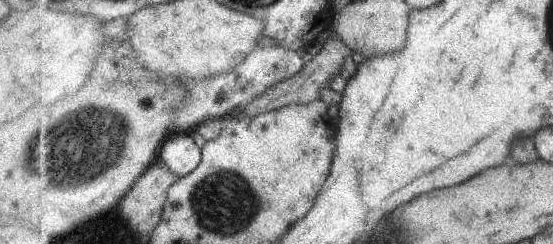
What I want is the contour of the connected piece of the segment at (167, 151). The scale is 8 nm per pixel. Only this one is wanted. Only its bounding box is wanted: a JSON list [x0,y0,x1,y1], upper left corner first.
[158,132,203,176]

